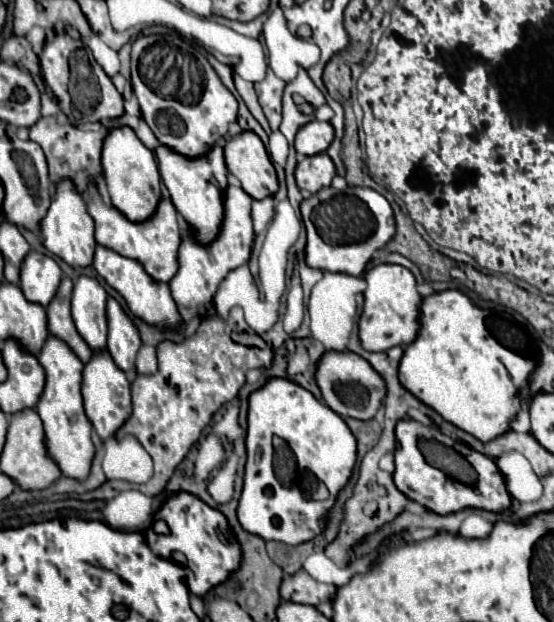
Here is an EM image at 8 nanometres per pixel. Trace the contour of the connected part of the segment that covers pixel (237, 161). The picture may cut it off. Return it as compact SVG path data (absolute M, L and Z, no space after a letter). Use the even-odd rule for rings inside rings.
M243 131L227 141L225 161L229 173L241 181L243 191L253 199L265 199L277 191L275 167L269 161L263 141L251 131Z

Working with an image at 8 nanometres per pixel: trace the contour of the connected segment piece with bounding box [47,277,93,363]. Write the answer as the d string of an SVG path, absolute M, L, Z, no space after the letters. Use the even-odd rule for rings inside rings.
M65 277L59 285L57 295L47 305L49 333L53 337L65 341L71 347L71 351L79 357L81 363L89 363L91 357L93 357L93 351L81 339L81 335L77 333L77 329L73 325L73 319L71 319L71 291L73 291L73 283L71 283L71 279Z

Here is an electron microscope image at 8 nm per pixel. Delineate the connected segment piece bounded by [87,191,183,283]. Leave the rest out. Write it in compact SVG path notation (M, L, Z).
M93 191L93 195L89 195L89 215L95 221L95 239L99 245L117 251L123 257L129 257L137 263L143 265L143 269L147 271L147 275L155 281L161 283L169 283L177 269L179 269L179 245L181 245L181 233L179 233L179 223L177 223L177 211L171 203L171 199L163 197L157 213L147 219L145 223L131 223L127 221L115 207L107 207L101 201L99 191Z

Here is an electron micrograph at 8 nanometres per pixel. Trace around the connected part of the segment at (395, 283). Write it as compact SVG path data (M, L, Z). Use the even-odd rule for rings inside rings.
M377 265L365 275L365 307L359 319L359 339L367 351L387 351L395 345L407 347L419 333L423 297L417 291L413 273L401 265Z

